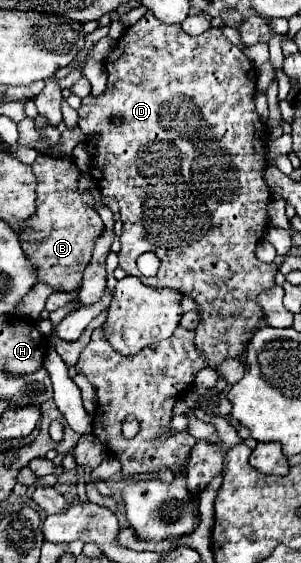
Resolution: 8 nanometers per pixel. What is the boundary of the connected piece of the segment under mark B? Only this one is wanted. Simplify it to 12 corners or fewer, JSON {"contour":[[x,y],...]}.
{"contour":[[38,154],[20,242],[38,282],[72,292],[104,232],[80,168]]}

